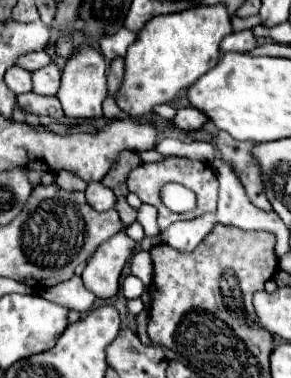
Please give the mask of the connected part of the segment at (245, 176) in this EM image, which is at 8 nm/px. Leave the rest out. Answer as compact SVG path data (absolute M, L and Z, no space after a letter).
M218 133L218 137L216 137L216 147L220 151L220 159L232 167L232 171L244 185L250 203L264 211L270 211L270 201L264 195L260 169L252 157L254 145L256 143L250 143L250 141L234 141L228 133Z

